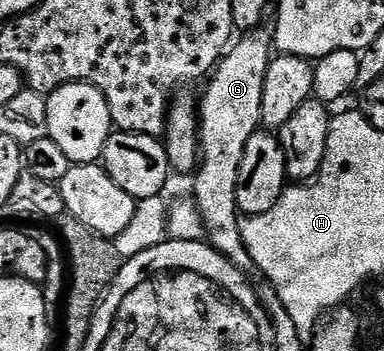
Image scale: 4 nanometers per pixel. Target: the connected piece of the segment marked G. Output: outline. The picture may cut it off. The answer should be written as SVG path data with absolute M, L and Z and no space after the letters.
M262 26L244 33L245 36L236 41L225 53L220 64L217 65L208 81L209 89L199 104L199 143L201 154L199 167L195 172L194 190L197 208L202 214L205 223L208 243L223 255L229 257L229 261L235 267L242 270L249 270L254 267L253 259L243 242L241 233L242 221L239 219L237 210L237 183L239 182L239 166L243 162L243 150L247 150L247 142L262 127L261 107L263 106L263 88L267 82L267 70L269 61L275 52L275 36L268 27Z

